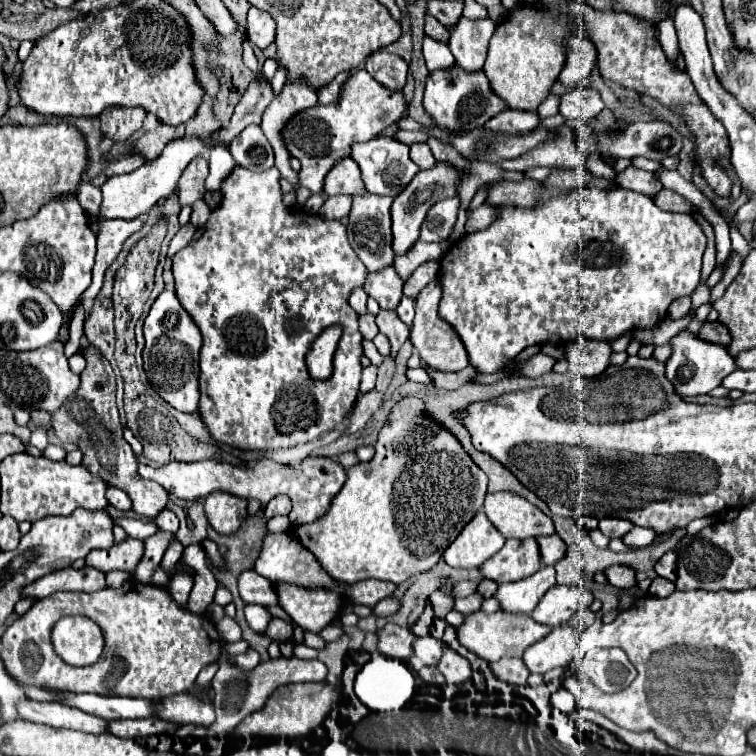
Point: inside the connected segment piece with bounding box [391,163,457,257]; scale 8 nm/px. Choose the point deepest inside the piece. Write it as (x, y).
(409, 209)

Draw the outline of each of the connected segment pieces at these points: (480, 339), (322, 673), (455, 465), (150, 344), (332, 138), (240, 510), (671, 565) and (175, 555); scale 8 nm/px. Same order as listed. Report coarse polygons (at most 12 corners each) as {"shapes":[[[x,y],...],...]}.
{"shapes":[[[649,195],[499,207],[441,257],[479,373],[653,329],[707,237]],[[223,657],[211,683],[219,735],[279,685],[325,681],[319,659],[283,657],[245,671]],[[407,397],[329,513],[291,531],[331,577],[429,571],[485,471]],[[165,289],[145,325],[145,373],[177,411],[199,403],[201,333]],[[365,69],[335,103],[291,117],[281,135],[299,185],[399,121],[407,103]],[[223,491],[205,499],[217,533],[231,535],[249,515],[247,501]],[[677,551],[665,553],[655,571],[659,577],[675,581]],[[173,537],[161,565],[171,571],[181,559],[181,543]]]}

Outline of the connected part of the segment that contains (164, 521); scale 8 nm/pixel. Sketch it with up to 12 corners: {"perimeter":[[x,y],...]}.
{"perimeter":[[163,509],[153,523],[159,531],[177,533],[179,519],[173,511]]}

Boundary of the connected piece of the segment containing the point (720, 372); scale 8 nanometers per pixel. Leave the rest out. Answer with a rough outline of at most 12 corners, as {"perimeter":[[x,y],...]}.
{"perimeter":[[689,329],[671,339],[667,379],[711,393],[735,367],[725,345]]}

